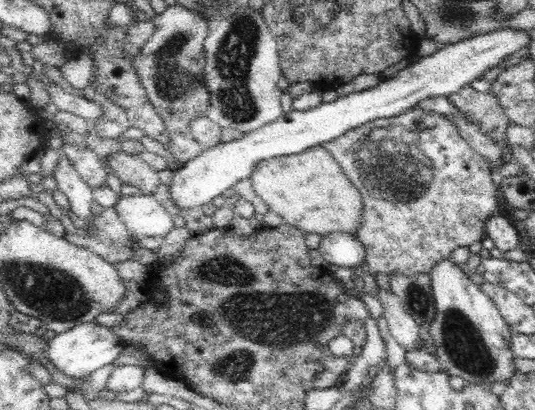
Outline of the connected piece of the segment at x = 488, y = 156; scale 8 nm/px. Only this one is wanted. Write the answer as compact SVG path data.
M446 114L446 117L450 117L456 127L458 127L458 133L464 137L464 140L470 144L470 146L478 151L493 168L501 168L502 162L502 150L498 147L497 143L490 140L488 136L484 135L478 126L468 122L467 119L458 118L453 114Z

